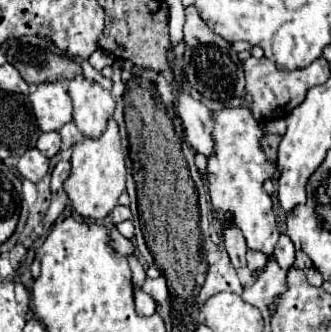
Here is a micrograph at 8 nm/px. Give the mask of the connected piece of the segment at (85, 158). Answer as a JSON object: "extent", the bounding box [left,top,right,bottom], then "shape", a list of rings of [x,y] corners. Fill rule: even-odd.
{"extent":[64,119,126,219],"shape":[[[110,119],[108,129],[100,139],[84,139],[82,145],[74,147],[72,175],[64,181],[64,191],[78,215],[88,219],[104,219],[116,207],[118,197],[122,195],[124,189],[126,189],[126,165],[120,147],[118,125],[114,119]]]}

